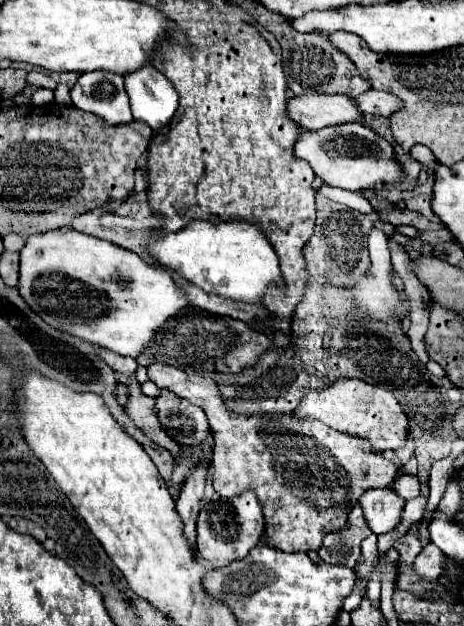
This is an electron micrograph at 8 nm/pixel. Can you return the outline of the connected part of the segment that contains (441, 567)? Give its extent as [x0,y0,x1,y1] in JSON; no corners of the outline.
[413,543,447,579]

